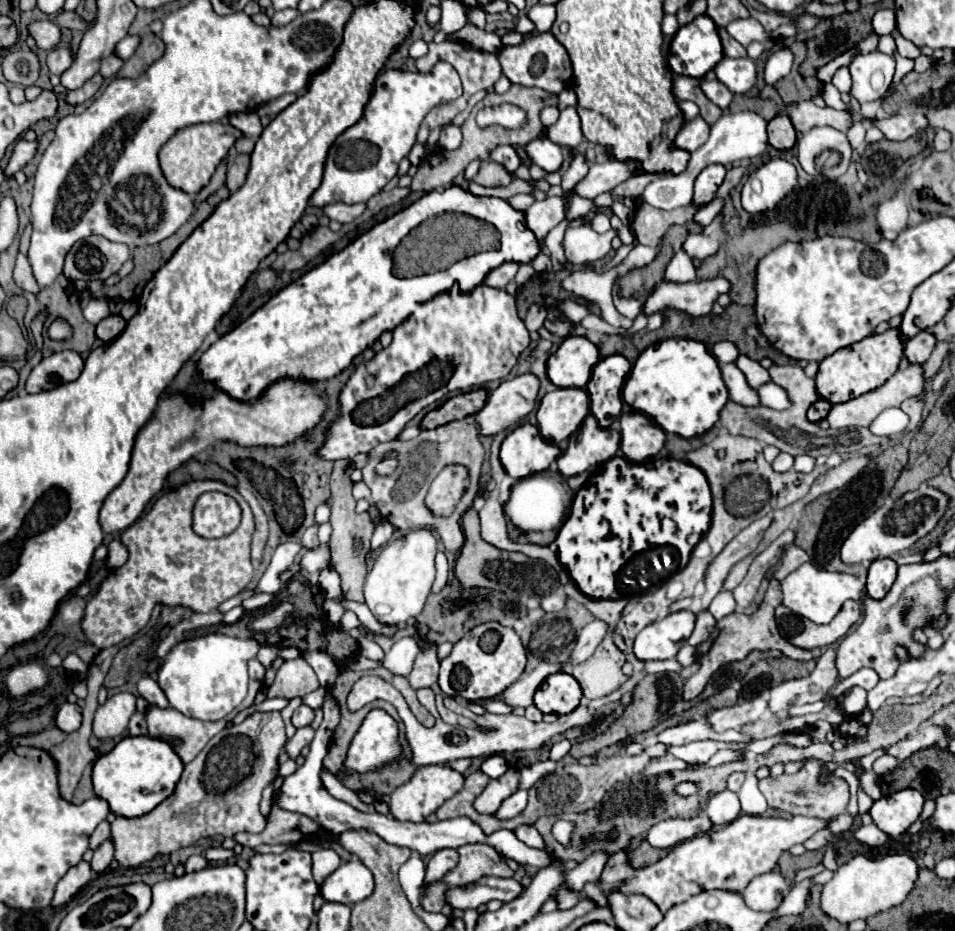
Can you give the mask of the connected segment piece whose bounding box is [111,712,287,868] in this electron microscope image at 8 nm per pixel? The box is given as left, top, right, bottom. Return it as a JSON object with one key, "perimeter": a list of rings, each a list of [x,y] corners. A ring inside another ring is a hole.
{"perimeter":[[[279,712],[269,714],[255,714],[249,720],[245,720],[239,726],[229,726],[223,732],[219,732],[215,738],[209,740],[209,744],[197,754],[193,762],[189,762],[181,774],[181,780],[177,782],[177,788],[173,790],[173,796],[169,800],[163,800],[153,812],[139,816],[139,818],[121,818],[117,816],[111,822],[111,840],[115,846],[115,860],[125,868],[141,866],[143,862],[151,860],[157,854],[171,854],[179,848],[195,844],[199,838],[211,838],[211,836],[233,836],[237,832],[253,832],[259,834],[267,826],[267,818],[259,812],[259,800],[263,788],[267,788],[273,778],[279,772],[279,754],[287,744],[285,736],[285,724]]]}

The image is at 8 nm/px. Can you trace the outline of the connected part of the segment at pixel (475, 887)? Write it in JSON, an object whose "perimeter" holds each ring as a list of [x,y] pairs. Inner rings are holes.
{"perimeter":[[[485,876],[473,884],[461,886],[461,888],[449,888],[445,892],[445,902],[451,908],[467,910],[467,908],[477,908],[481,904],[487,904],[491,900],[501,900],[501,902],[511,902],[523,892],[523,884],[517,882],[515,878],[495,878],[495,876]]]}

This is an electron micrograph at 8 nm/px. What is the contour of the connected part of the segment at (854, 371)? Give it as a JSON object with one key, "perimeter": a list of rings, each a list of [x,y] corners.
{"perimeter":[[[887,330],[883,334],[867,336],[861,342],[837,350],[819,364],[819,372],[815,376],[817,394],[819,398],[829,400],[833,406],[849,402],[851,398],[857,398],[861,394],[867,394],[883,386],[897,372],[901,356],[903,356],[903,342],[899,330]]]}

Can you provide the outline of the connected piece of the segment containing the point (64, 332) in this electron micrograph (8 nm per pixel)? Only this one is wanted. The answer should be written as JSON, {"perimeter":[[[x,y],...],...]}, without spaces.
{"perimeter":[[[57,320],[57,322],[53,322],[53,324],[49,326],[49,336],[51,336],[53,340],[63,340],[63,338],[69,338],[69,336],[71,336],[71,328],[67,326],[67,322]]]}

